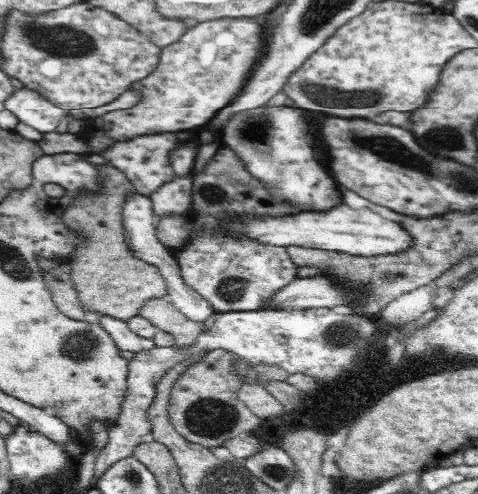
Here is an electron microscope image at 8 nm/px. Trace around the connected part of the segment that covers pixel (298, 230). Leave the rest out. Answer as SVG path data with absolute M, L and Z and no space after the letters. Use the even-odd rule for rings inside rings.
M342 204L326 214L298 213L292 214L292 218L264 218L264 220L252 220L252 222L240 222L228 226L234 226L234 230L248 232L246 239L257 240L257 243L270 243L276 247L288 247L292 245L317 248L322 250L342 252L349 256L376 257L383 255L401 254L404 250L412 248L413 237L408 236L408 230L396 220L384 218L382 214L374 212L372 208L360 208L354 210L348 204Z

